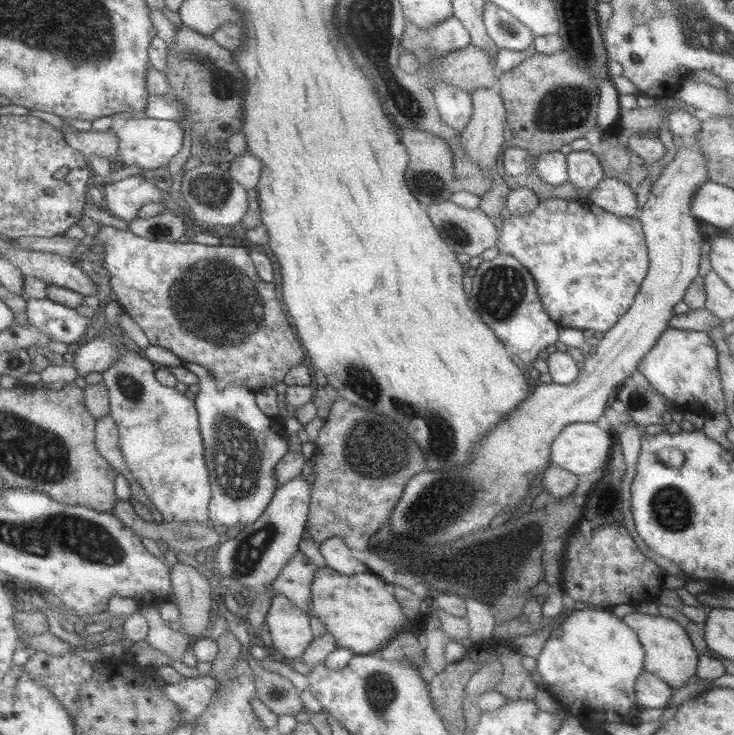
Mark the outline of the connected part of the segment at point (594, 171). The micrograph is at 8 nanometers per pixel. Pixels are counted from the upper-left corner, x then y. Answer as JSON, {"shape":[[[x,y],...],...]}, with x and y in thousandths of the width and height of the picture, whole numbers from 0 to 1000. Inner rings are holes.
{"shape":[[[781,204],[772,211],[774,246],[789,259],[787,271],[802,272],[805,259],[824,244],[822,226],[802,204]]]}

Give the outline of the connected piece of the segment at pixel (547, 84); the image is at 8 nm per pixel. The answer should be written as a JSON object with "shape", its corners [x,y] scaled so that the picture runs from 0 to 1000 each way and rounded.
{"shape":[[[763,68],[755,73],[730,72],[711,83],[698,95],[683,98],[677,121],[691,154],[691,167],[698,177],[698,188],[683,199],[684,210],[692,200],[719,203],[730,218],[741,207],[762,205],[764,199],[777,197],[782,190],[796,188],[804,177],[815,171],[815,144],[817,121],[809,107],[785,87],[775,73]]]}

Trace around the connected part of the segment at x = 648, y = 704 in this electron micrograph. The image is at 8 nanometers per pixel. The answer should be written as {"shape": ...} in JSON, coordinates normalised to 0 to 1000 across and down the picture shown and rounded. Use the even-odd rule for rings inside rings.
{"shape":[[[880,912],[875,913],[865,928],[866,955],[872,963],[906,965],[916,947],[916,935]]]}

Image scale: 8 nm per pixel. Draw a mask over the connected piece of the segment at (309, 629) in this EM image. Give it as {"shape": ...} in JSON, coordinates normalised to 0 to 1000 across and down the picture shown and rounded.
{"shape":[[[376,810],[364,850],[373,880],[392,897],[413,895],[428,876],[426,837],[403,824],[390,810]]]}

